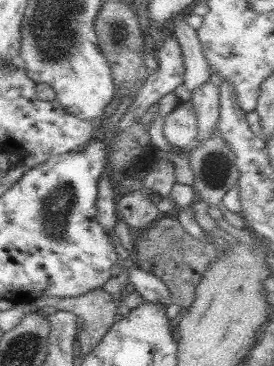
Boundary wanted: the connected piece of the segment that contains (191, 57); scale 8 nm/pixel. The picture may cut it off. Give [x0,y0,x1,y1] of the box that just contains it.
[169,16,211,92]

